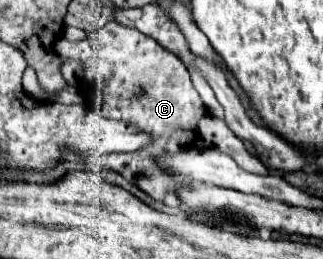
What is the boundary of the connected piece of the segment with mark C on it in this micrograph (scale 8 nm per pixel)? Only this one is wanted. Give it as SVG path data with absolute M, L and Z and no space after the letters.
M109 22L99 32L87 34L87 38L81 42L59 38L55 42L55 50L57 54L73 58L83 66L83 80L97 96L91 106L101 116L125 120L151 134L153 142L147 148L139 148L123 156L109 156L109 170L123 174L131 184L135 184L153 200L165 202L169 194L177 196L177 190L187 184L185 176L167 172L167 166L157 160L161 154L175 154L185 148L213 148L229 154L247 172L267 174L267 168L245 148L245 144L227 128L223 120L207 116L209 112L199 100L199 94L195 92L183 62L175 54L161 48L153 38L143 36L135 28Z

